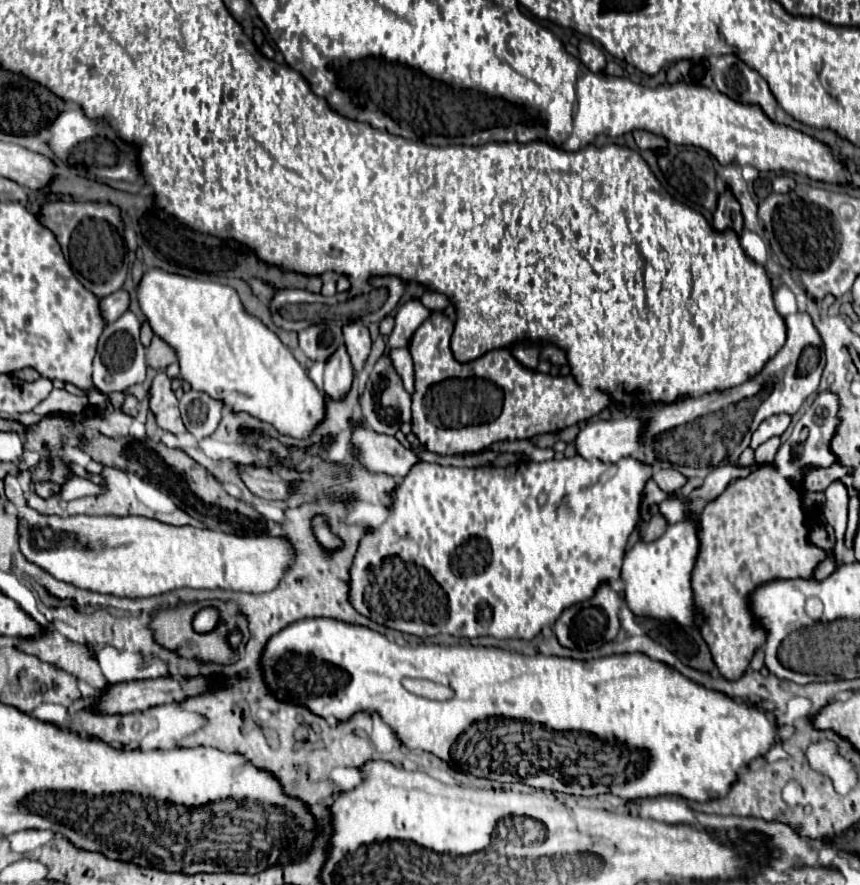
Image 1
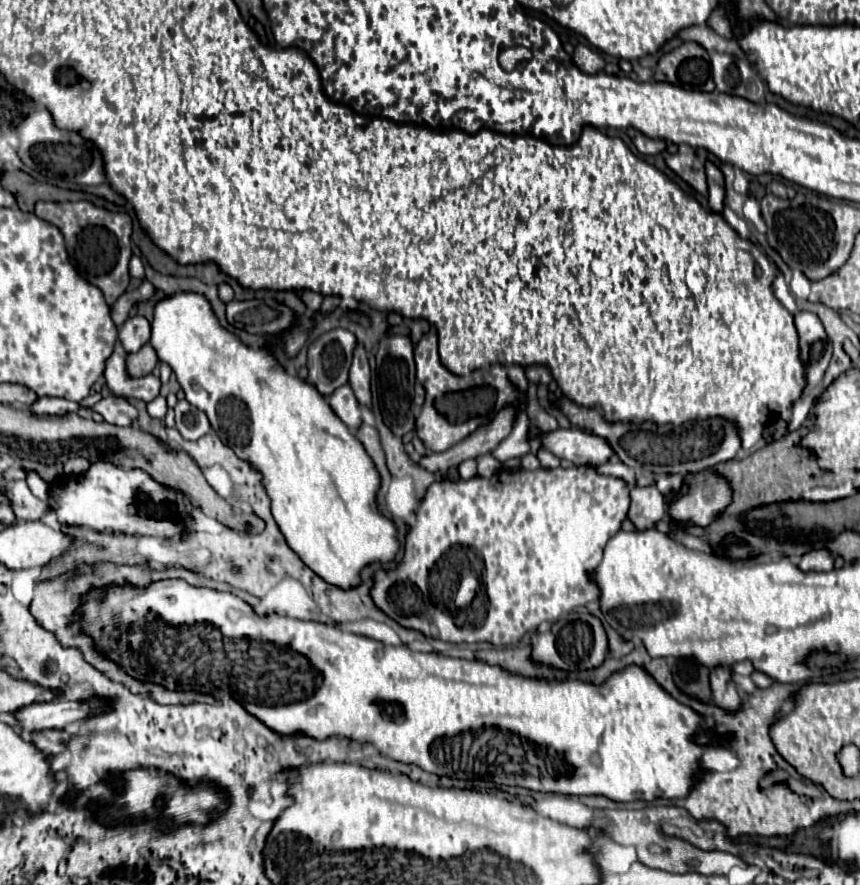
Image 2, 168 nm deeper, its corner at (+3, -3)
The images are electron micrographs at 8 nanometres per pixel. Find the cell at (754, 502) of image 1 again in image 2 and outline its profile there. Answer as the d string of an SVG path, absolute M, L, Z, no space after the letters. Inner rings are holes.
M715 668L711 672L711 690L713 690L713 702L725 712L733 714L741 708L741 698L727 668Z

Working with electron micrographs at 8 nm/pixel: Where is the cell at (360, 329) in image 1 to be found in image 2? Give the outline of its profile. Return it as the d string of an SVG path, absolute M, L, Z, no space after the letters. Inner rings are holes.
M359 344L357 352L353 356L351 372L349 372L349 386L359 400L359 404L371 408L371 390L369 390L369 364L367 364L367 354L365 348Z

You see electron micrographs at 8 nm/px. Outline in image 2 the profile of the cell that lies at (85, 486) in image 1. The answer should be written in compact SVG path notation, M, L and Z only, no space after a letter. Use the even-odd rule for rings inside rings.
M27 470L27 478L25 478L25 480L27 480L27 486L29 486L29 490L33 492L33 496L37 496L39 500L45 502L45 492L47 492L49 484L47 484L45 480L41 480L39 474L33 472L33 470Z

